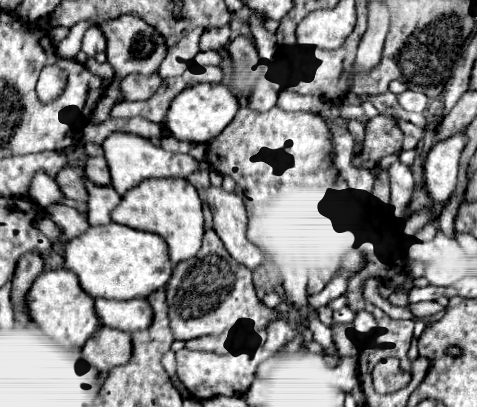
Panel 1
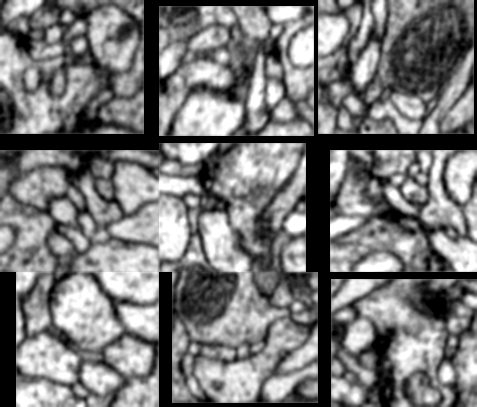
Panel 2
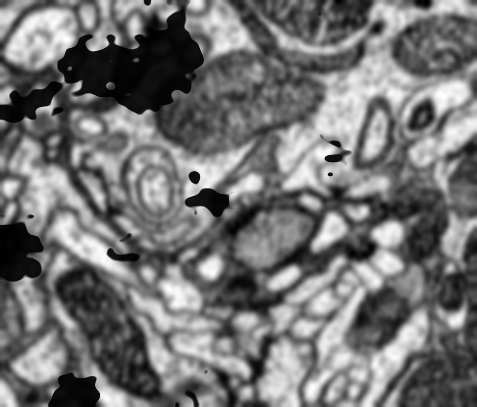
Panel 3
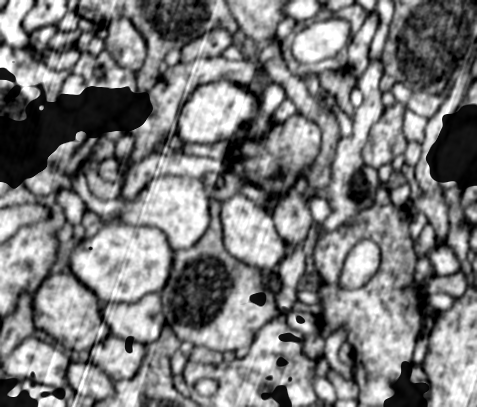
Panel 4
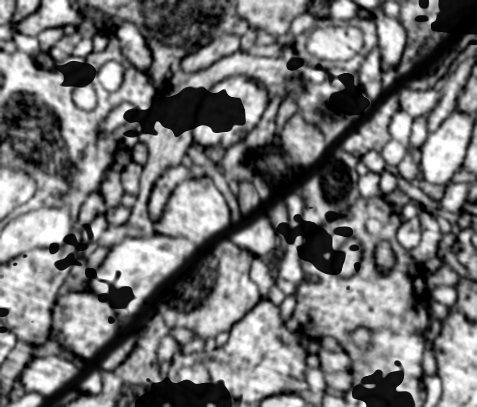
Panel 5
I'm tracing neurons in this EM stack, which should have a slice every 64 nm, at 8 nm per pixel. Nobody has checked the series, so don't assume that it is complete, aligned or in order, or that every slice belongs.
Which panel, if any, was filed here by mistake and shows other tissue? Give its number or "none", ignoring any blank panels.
3

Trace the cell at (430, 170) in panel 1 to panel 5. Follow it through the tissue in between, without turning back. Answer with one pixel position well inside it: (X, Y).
(444, 151)

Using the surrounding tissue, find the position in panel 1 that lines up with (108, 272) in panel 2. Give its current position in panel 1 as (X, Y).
(95, 269)

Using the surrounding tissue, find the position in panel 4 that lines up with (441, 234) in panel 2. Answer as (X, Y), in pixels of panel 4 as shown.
(417, 224)

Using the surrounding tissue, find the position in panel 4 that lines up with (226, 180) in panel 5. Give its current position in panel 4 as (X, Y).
(215, 174)

